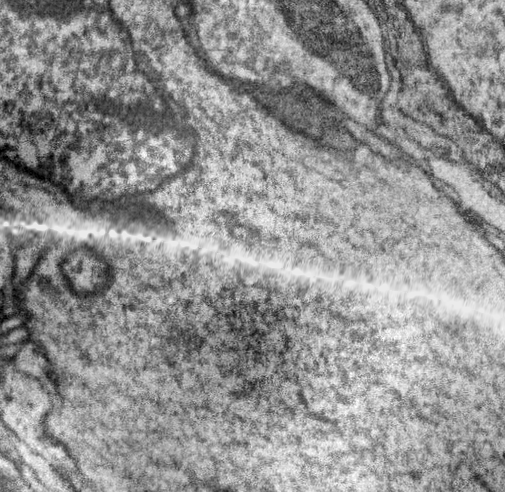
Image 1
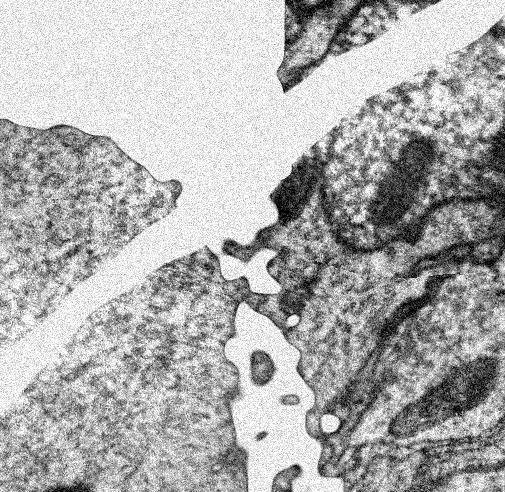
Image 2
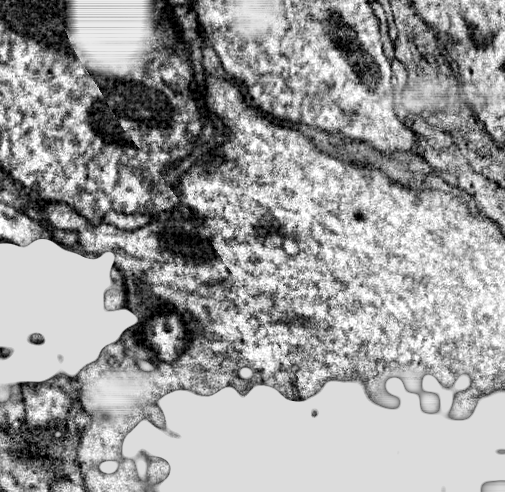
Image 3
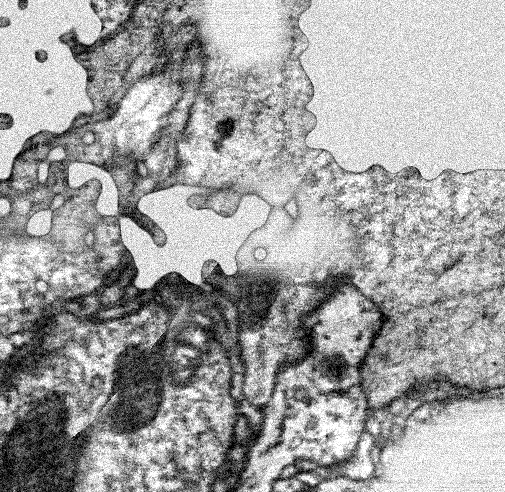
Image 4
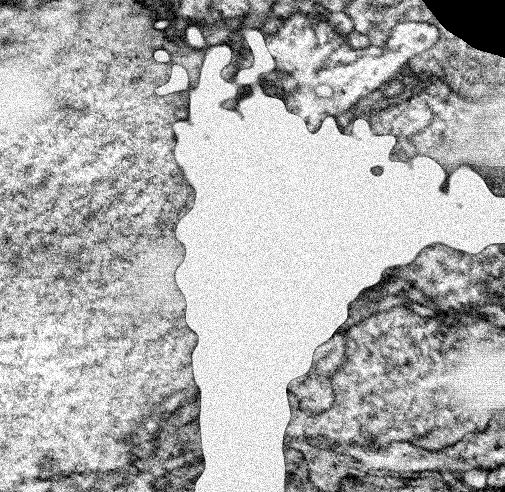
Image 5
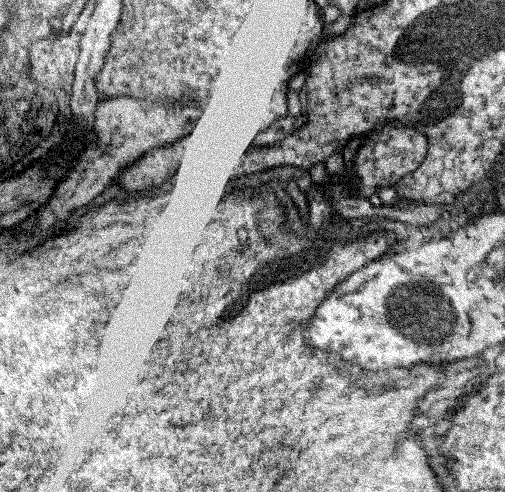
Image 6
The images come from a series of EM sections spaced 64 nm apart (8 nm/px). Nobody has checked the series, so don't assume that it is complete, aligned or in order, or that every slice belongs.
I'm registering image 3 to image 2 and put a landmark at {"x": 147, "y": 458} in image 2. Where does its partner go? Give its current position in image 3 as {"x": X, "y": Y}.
{"x": 470, "y": 309}

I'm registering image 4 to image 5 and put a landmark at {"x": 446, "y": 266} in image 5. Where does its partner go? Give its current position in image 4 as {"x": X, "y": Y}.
{"x": 90, "y": 347}

